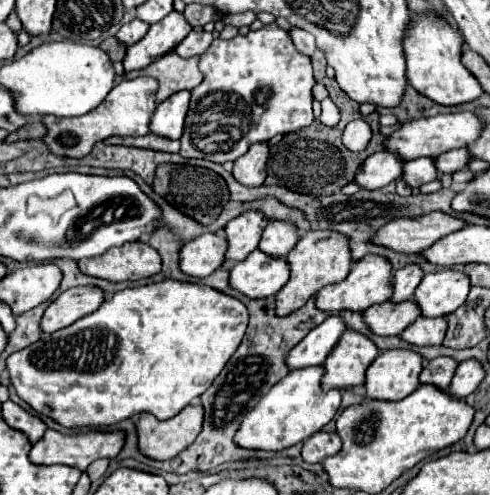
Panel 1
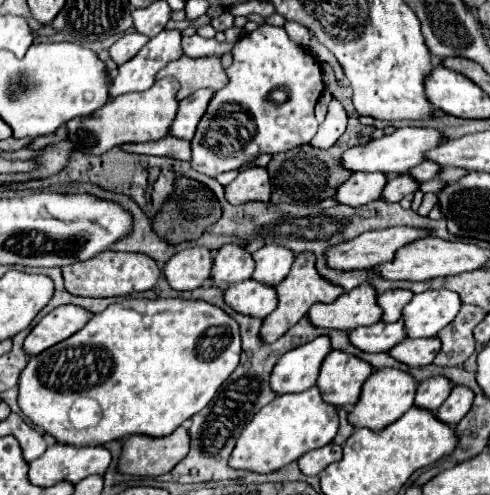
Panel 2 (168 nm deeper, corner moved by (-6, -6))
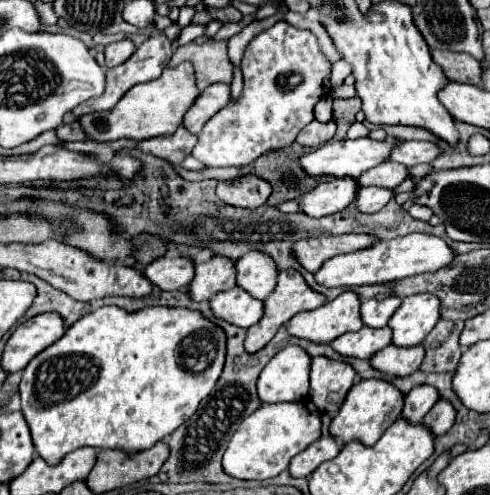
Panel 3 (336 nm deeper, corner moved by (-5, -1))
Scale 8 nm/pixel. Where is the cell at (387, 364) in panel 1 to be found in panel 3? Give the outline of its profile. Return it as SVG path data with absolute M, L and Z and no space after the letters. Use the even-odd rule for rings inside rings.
M361 379L349 389L339 413L331 421L329 431L333 437L343 439L343 443L359 439L363 445L375 445L383 431L401 417L401 411L403 393L393 383L385 379Z

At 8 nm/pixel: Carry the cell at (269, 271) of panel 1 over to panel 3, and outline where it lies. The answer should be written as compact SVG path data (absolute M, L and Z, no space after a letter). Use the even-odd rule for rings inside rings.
M241 287L213 295L211 309L217 317L245 329L249 329L263 317L263 301L247 295L247 291L243 291Z

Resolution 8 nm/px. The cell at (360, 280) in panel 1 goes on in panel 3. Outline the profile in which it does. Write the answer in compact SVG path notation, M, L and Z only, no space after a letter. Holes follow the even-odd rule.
M343 291L337 299L311 309L297 313L289 323L289 335L309 339L315 343L331 343L347 331L359 331L363 319L359 315L359 295L353 291Z

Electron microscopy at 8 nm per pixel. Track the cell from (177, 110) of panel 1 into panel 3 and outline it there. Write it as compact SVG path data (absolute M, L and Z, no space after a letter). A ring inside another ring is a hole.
M215 83L201 91L201 95L195 99L195 103L189 107L189 111L183 117L183 125L191 133L199 133L207 119L211 119L221 107L225 107L229 101L229 85Z

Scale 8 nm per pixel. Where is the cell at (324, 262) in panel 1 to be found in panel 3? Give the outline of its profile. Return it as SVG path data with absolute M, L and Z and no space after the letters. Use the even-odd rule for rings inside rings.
M297 269L281 271L281 273L279 273L279 279L277 279L275 291L265 299L265 315L263 315L263 319L261 319L259 323L255 323L253 327L249 327L249 331L247 331L245 349L247 349L249 353L259 351L263 345L267 345L267 343L275 337L277 329L279 329L283 323L287 323L293 315L297 315L299 311L307 311L307 309L317 309L317 307L321 307L321 305L325 305L325 303L327 303L327 297L325 297L323 293L313 291Z

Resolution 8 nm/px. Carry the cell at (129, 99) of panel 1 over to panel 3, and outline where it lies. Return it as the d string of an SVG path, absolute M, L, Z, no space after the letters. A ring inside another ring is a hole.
M181 63L175 69L165 69L161 77L149 83L141 83L131 87L119 103L109 109L109 111L99 111L99 113L87 113L79 117L79 123L85 131L85 135L93 141L117 141L117 139L133 139L133 141L143 141L159 135L169 135L175 131L181 121L185 111L191 107L195 97L199 95L195 87L195 77L193 77L193 67L191 63Z

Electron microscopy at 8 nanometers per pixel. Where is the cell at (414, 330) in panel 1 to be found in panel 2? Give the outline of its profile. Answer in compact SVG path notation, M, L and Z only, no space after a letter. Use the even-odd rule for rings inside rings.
M406 338L400 344L396 344L388 354L398 362L416 368L416 366L432 364L438 350L440 350L440 340L436 340L436 338L432 338L432 340Z

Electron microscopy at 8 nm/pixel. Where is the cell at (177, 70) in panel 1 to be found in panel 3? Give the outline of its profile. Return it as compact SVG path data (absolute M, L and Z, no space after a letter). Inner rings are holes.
M207 41L203 45L187 43L181 45L171 61L169 67L177 67L183 61L191 61L195 67L195 83L199 91L213 83L231 83L233 79L233 65L227 55L227 41Z

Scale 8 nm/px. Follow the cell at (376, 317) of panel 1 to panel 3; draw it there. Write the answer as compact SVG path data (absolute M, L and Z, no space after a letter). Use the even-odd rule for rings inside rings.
M361 327L359 331L345 333L331 341L331 347L341 353L343 357L361 357L369 359L375 355L379 349L387 347L391 343L391 327L383 329L371 329L371 327Z

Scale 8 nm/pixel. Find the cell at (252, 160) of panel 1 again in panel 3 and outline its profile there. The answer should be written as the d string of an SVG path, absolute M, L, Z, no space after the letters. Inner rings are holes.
M255 173L241 175L231 181L219 181L217 197L233 207L259 207L271 195L271 183L257 177Z

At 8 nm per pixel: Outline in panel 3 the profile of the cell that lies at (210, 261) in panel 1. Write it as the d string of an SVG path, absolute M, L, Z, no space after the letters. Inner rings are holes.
M163 255L153 263L149 263L143 273L159 289L177 291L185 289L195 277L195 263L189 257L177 255L171 259L169 255Z

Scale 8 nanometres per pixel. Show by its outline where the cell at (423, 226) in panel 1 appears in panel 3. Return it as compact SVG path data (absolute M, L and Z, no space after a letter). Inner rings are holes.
M345 233L345 235L321 235L321 237L309 237L309 239L301 239L293 245L295 257L301 261L301 265L315 273L319 271L319 265L323 265L327 259L335 257L335 255L343 255L343 253L351 253L351 251L361 251L365 247L371 247L371 243L375 243L379 239L375 239L375 235L367 235L367 233Z

